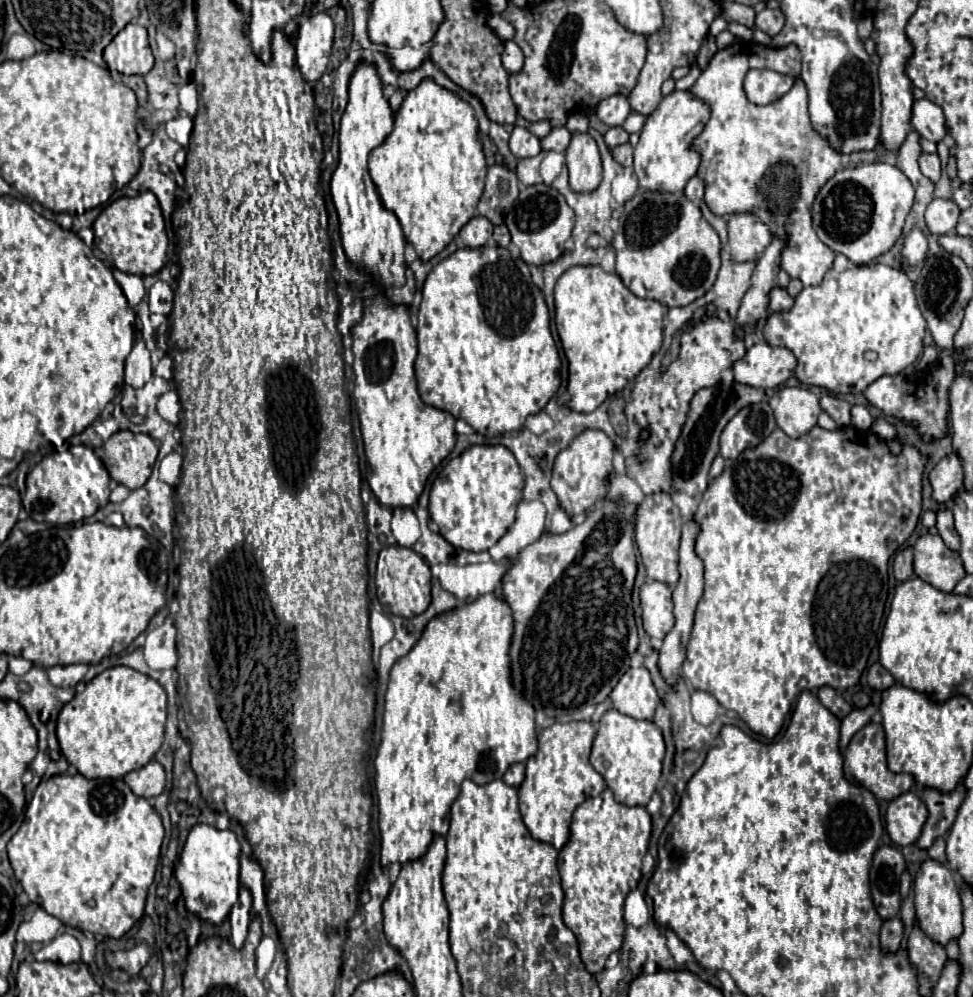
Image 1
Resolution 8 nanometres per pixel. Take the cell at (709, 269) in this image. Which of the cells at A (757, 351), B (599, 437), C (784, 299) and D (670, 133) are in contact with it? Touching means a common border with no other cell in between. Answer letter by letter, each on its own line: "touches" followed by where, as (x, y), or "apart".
A: apart
B: apart
C: apart
D: touches (660, 190)

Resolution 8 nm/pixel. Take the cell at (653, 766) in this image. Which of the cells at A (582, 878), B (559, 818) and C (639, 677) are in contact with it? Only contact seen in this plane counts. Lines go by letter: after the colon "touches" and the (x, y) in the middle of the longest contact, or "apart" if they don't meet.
A: touches (622, 802)
B: touches (591, 763)
C: touches (630, 716)

